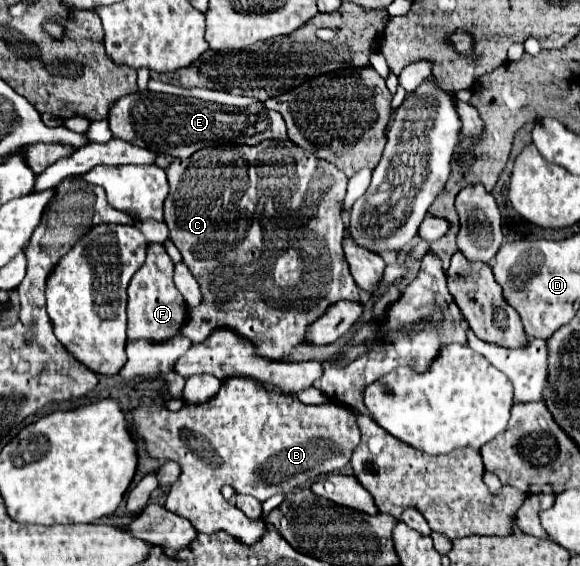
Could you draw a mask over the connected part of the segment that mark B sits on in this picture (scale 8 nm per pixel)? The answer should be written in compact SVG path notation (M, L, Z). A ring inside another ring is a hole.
M233 376L223 380L221 390L209 402L195 406L187 404L179 412L169 412L161 404L139 406L137 410L133 410L133 422L147 444L149 456L171 458L181 464L183 472L167 493L165 508L189 520L197 532L215 534L221 530L229 536L235 536L235 540L247 546L259 542L267 526L261 518L245 518L245 514L237 510L237 506L231 506L221 496L221 488L225 484L231 484L235 492L239 492L239 482L251 482L251 478L289 478L289 482L305 486L309 484L309 480L313 482L321 474L331 474L345 468L345 464L351 460L355 446L359 444L357 418L347 408L339 408L333 402L307 406L295 396L283 396L283 392L275 392L275 388L267 388L257 380L245 376Z

